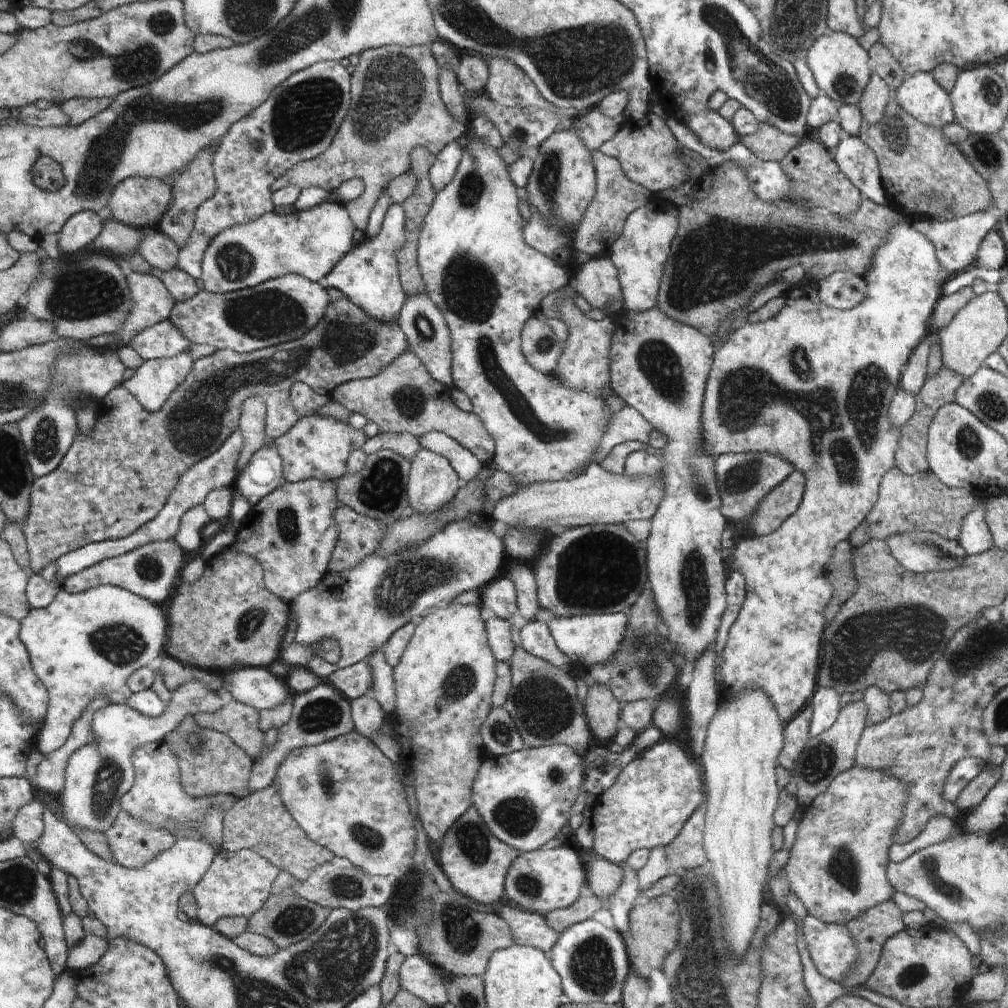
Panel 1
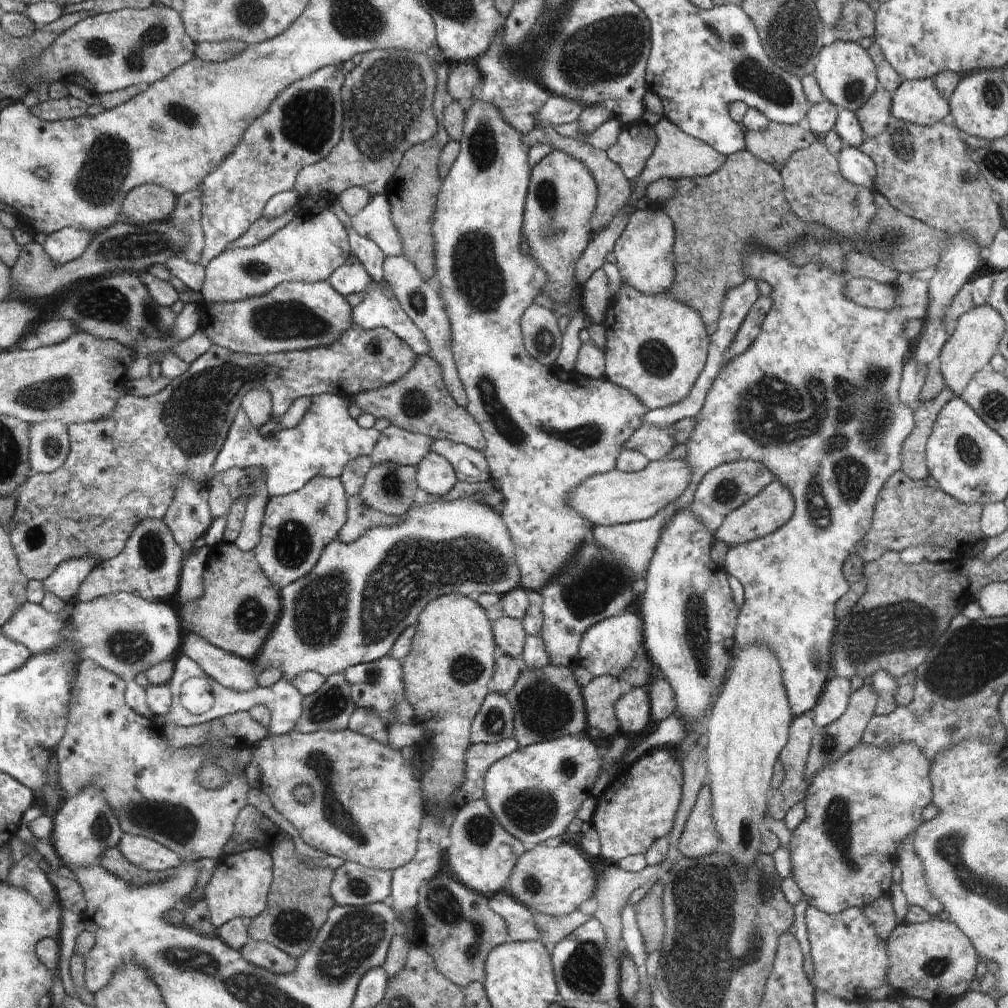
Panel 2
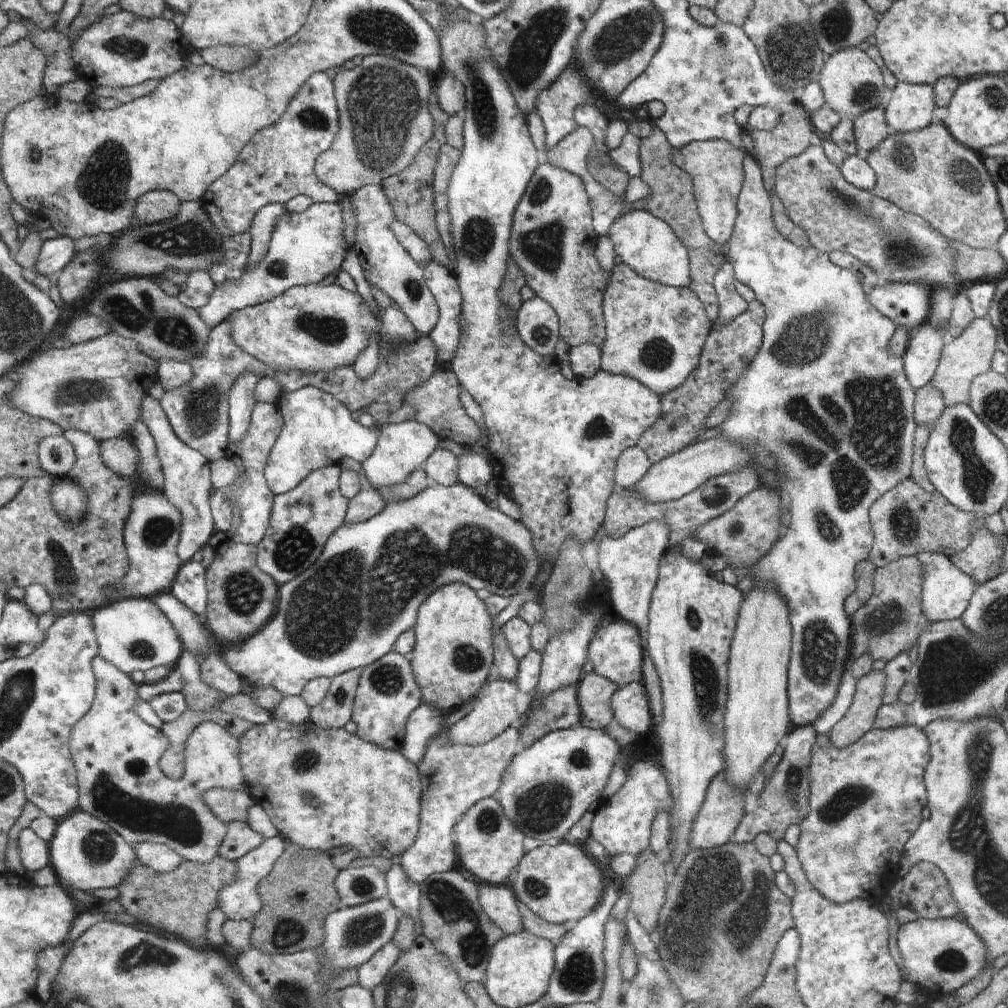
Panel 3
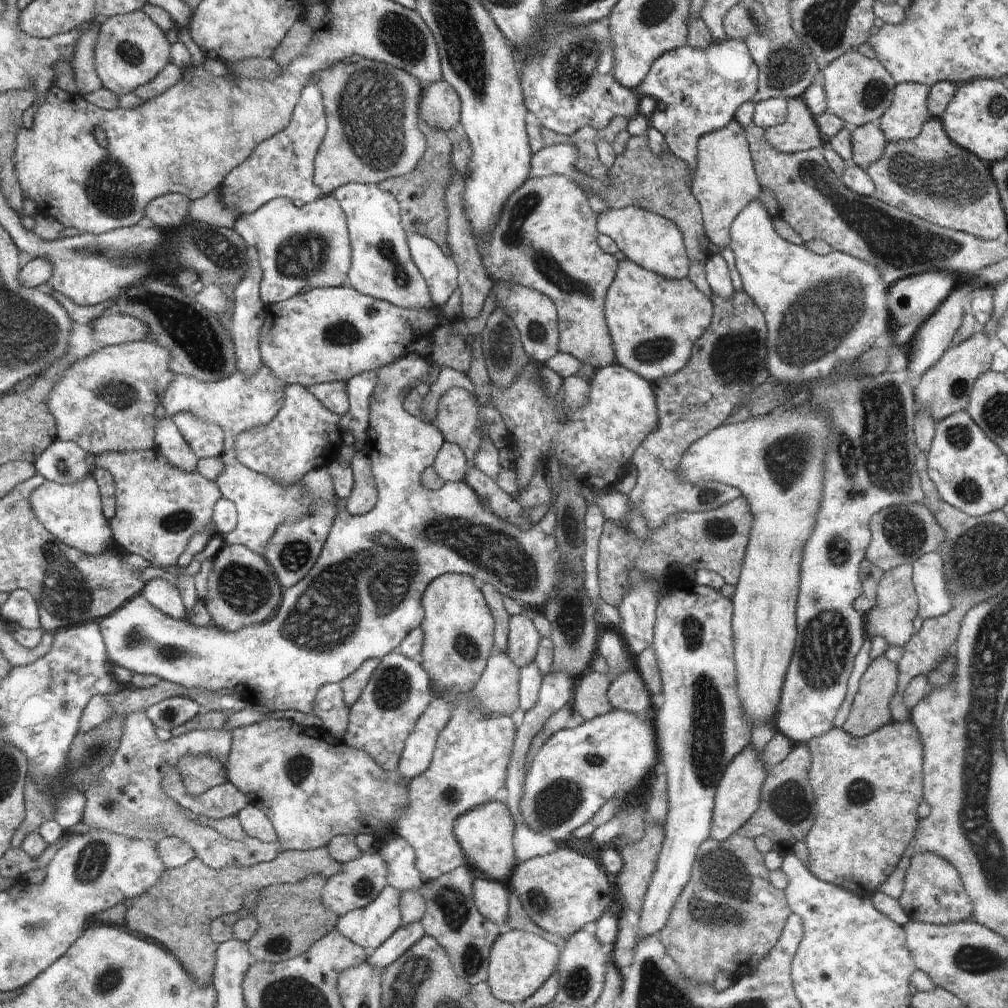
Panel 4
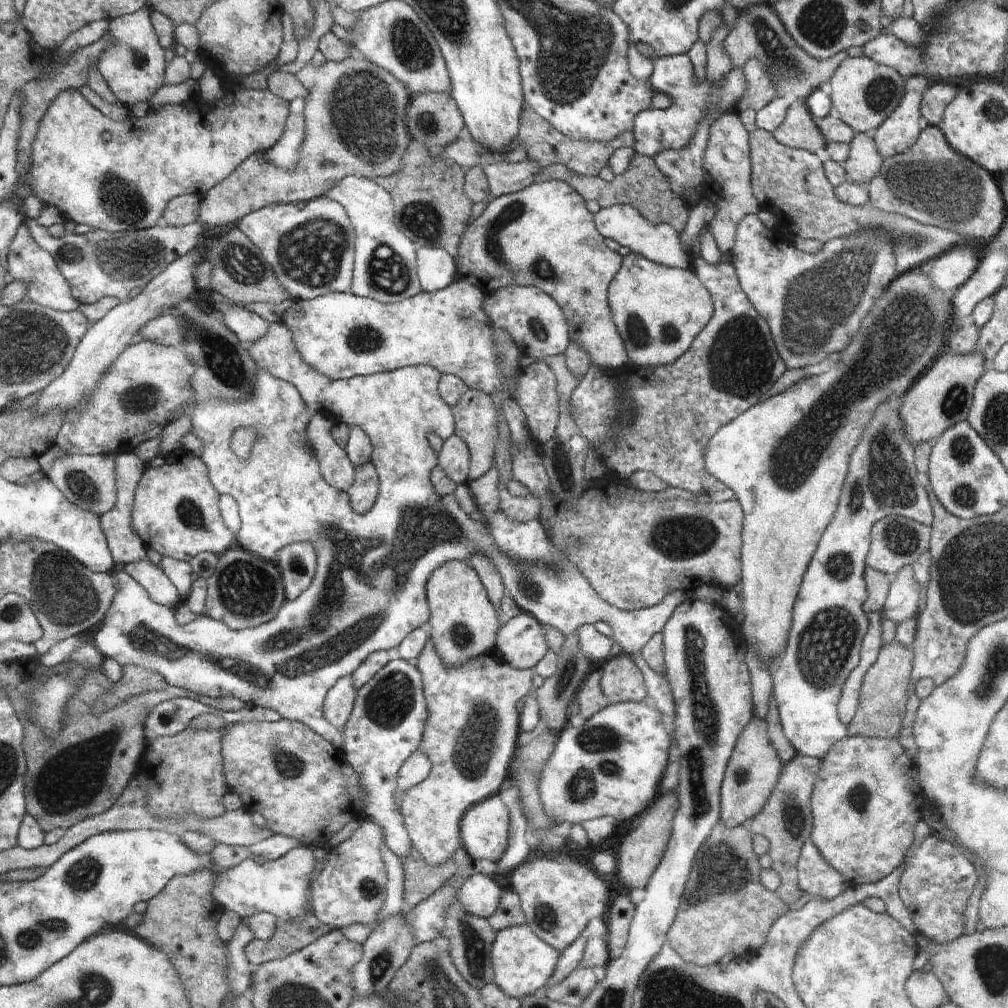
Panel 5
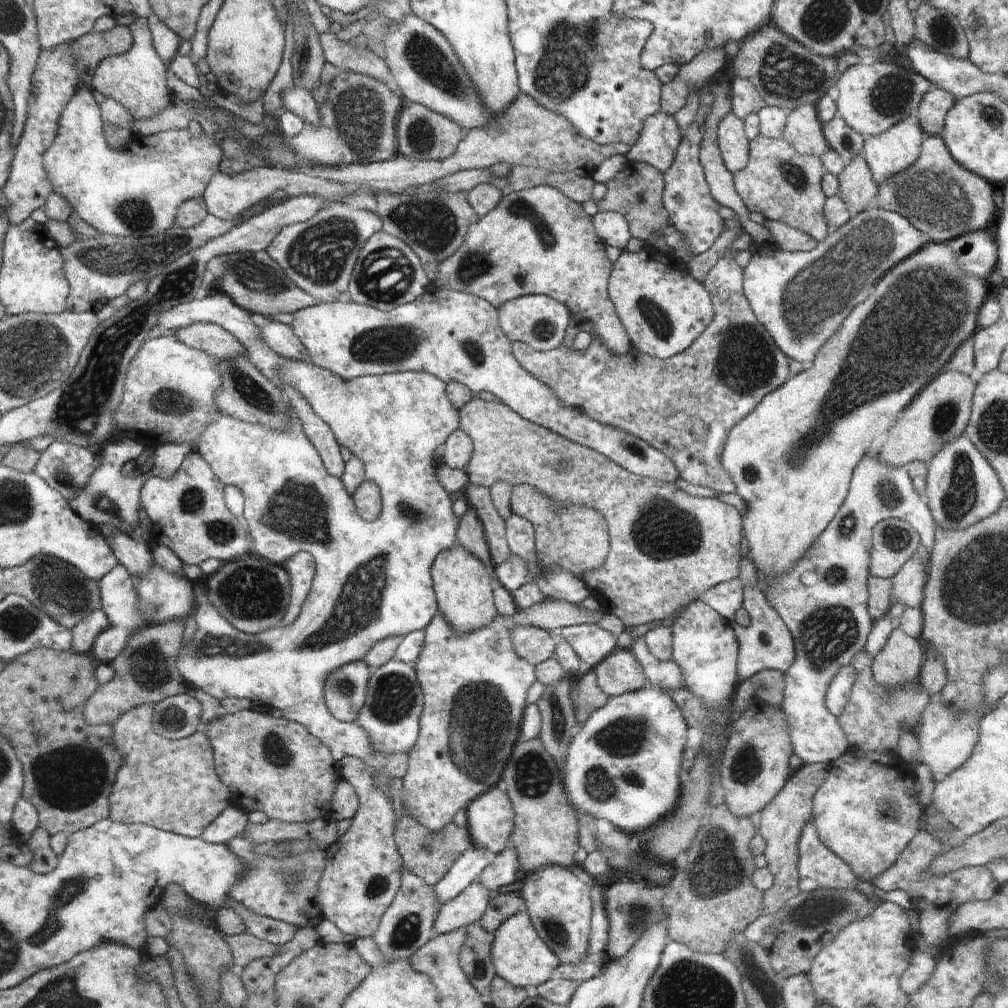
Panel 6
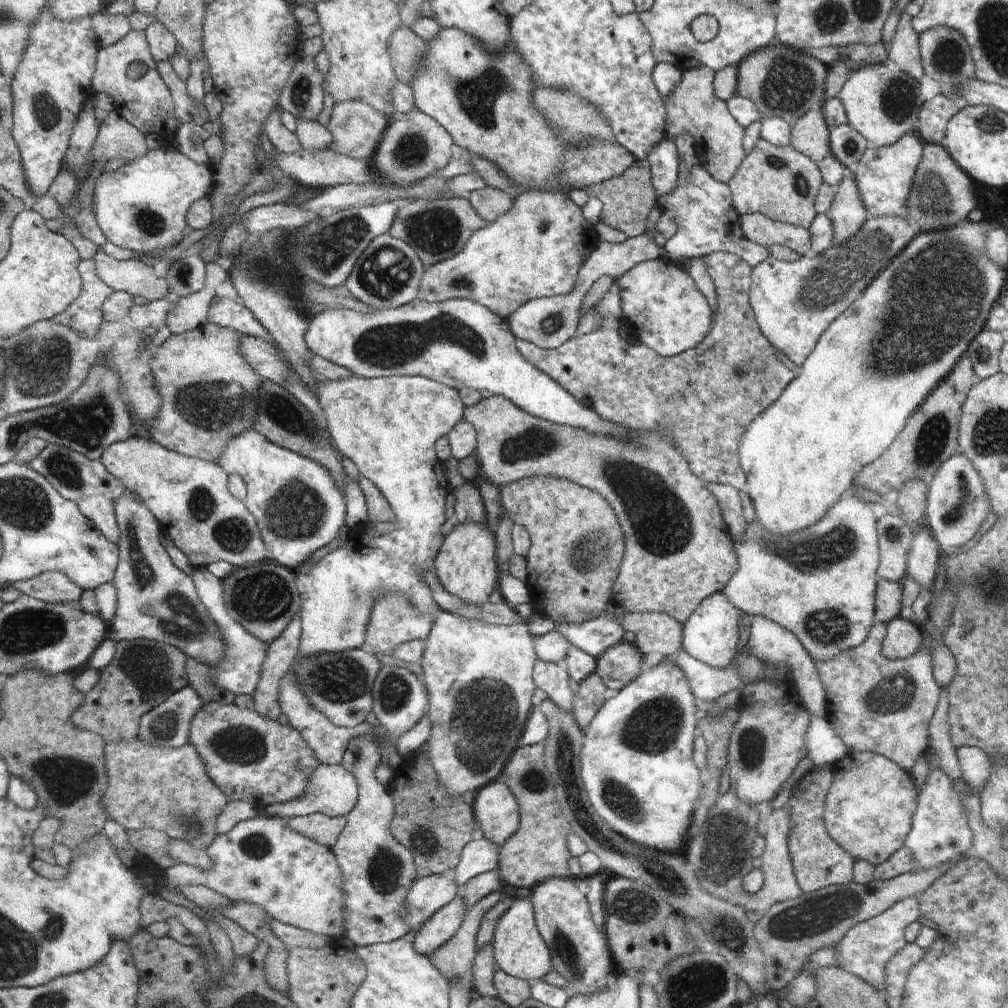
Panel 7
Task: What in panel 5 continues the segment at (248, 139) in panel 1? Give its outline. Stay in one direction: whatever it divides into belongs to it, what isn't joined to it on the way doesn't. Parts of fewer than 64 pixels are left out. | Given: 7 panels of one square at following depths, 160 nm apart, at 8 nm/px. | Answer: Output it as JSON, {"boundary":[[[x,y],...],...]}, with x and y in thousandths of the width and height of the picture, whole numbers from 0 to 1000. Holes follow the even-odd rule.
{"boundary":[[[294,97],[287,103],[287,115],[280,137],[262,151],[262,159],[280,167],[282,171],[292,171],[296,157],[300,155],[300,145],[304,141],[304,99]]]}

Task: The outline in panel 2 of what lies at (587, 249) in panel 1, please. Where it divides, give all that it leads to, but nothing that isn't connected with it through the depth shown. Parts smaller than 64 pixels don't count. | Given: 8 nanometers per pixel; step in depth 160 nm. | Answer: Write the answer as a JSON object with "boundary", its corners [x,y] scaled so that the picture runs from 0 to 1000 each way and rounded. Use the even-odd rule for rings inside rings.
{"boundary":[[[544,124],[542,127],[530,127],[519,135],[523,147],[528,142],[546,142],[548,148],[558,150],[573,158],[585,170],[587,177],[592,183],[592,201],[586,214],[586,225],[590,232],[597,230],[607,218],[611,210],[623,202],[627,192],[627,185],[621,177],[618,169],[603,157],[600,150],[589,147],[587,144],[575,144],[571,139],[555,134],[550,126]]]}

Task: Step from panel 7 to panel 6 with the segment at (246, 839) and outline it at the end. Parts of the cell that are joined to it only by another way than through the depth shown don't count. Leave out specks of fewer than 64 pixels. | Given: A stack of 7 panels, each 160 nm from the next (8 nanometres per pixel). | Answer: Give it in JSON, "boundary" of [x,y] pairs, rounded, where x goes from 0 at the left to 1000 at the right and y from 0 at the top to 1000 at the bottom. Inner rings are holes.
{"boundary":[[[242,827],[230,831],[228,835],[222,837],[224,841],[230,843],[244,859],[244,867],[240,867],[240,871],[236,875],[232,875],[232,879],[228,881],[227,890],[242,898],[244,903],[248,903],[248,907],[267,910],[296,921],[310,921],[321,912],[319,903],[315,899],[313,893],[313,881],[315,875],[319,871],[319,865],[323,861],[323,849],[319,845],[300,845],[300,847],[288,847],[288,849],[280,849],[280,851],[270,851],[270,849],[260,849],[252,844],[252,835],[248,835],[248,831],[244,831]],[[296,865],[296,869],[300,869],[296,875],[284,875],[282,867],[292,867]]]}

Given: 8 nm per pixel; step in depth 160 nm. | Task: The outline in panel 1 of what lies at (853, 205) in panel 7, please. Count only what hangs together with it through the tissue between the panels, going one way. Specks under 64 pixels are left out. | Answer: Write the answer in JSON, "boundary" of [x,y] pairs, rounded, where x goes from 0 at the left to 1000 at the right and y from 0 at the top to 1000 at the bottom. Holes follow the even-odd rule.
{"boundary":[[[866,70],[862,82],[857,88],[850,106],[854,109],[856,119],[863,124],[869,124],[875,119],[880,103],[885,97],[885,90],[879,81]]]}

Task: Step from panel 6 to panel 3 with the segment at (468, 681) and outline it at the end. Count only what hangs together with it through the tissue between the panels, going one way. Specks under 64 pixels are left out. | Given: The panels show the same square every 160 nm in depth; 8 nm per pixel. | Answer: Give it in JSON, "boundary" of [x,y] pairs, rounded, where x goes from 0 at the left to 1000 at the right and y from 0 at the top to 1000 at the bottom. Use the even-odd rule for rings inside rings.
{"boundary":[[[504,721],[477,739],[452,738],[440,722],[425,737],[414,763],[418,774],[416,822],[406,842],[395,851],[406,874],[416,878],[431,866],[441,866],[454,855],[450,843],[449,821],[458,809],[474,795],[490,791],[498,776],[499,766],[514,746],[518,746],[516,726]]]}

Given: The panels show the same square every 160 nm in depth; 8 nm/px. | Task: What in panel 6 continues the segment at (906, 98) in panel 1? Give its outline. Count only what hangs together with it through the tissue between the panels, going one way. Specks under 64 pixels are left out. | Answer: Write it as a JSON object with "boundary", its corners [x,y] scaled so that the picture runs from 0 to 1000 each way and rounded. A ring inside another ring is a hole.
{"boundary":[[[899,115],[883,129],[867,136],[857,136],[857,159],[863,165],[869,184],[905,165],[913,155],[919,133],[914,129],[909,116]]]}

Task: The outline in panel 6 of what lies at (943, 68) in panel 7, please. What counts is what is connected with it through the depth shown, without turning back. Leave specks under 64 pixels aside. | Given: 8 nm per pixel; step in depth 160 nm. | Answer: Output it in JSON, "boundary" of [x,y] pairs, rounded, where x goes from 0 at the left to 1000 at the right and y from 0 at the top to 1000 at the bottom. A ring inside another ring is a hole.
{"boundary":[[[916,1],[906,16],[908,36],[933,54],[958,60],[961,44],[950,18]]]}

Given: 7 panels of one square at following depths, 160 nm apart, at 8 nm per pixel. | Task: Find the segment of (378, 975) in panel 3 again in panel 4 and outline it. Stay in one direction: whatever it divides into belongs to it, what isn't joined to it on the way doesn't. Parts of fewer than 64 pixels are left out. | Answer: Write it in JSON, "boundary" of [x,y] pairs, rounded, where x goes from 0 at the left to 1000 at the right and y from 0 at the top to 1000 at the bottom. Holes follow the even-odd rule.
{"boundary":[[[418,913],[397,918],[391,927],[387,928],[374,941],[365,945],[365,952],[372,959],[383,960],[388,954],[397,950],[410,937],[413,937],[422,927]]]}

